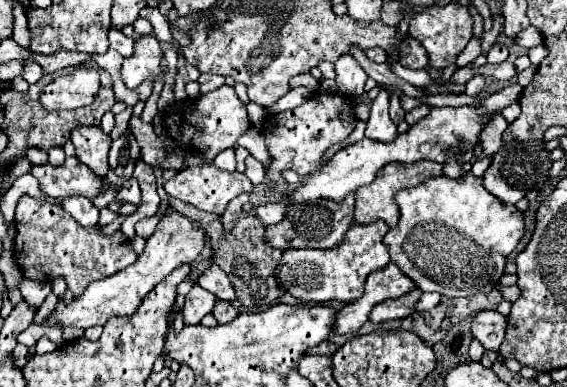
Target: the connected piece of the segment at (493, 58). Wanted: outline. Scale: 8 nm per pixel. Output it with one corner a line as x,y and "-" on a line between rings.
493,44
493,48
487,54
487,64
501,64
509,56
509,50
505,44

